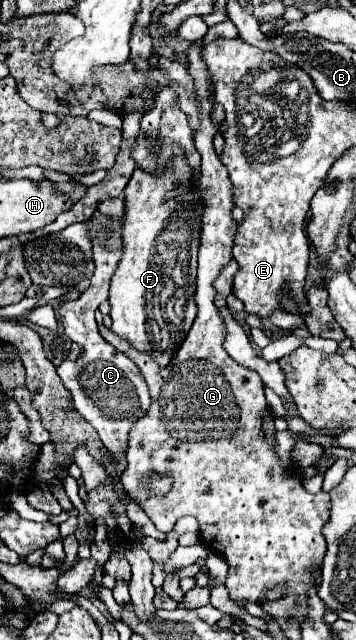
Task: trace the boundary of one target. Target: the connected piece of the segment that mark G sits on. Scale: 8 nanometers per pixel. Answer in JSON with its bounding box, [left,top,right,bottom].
[100,40,330,624]

